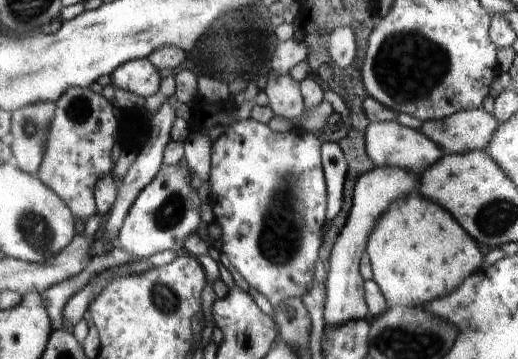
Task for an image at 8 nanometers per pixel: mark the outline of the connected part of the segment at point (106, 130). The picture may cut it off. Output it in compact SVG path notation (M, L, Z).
M73 88L67 94L63 94L61 102L57 102L55 106L57 106L57 118L53 120L53 130L49 130L49 150L45 152L45 162L41 164L39 178L45 186L57 192L61 200L65 200L65 204L69 206L69 210L73 212L73 218L81 228L85 226L85 222L89 222L89 218L99 214L97 186L101 184L103 178L109 178L109 174L113 174L113 168L115 168L113 154L119 150L117 138L121 134L121 122L117 122L113 114L115 106L111 106L111 102L99 92L95 92L93 88Z

